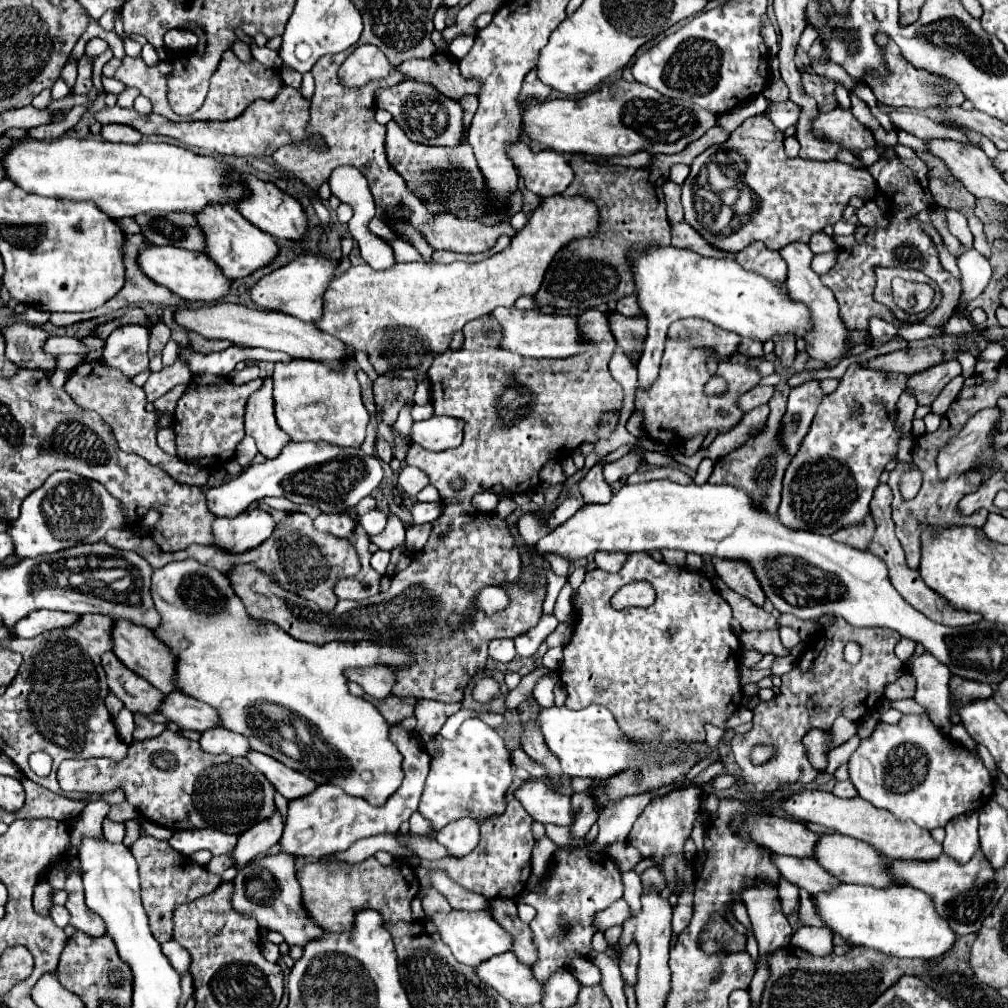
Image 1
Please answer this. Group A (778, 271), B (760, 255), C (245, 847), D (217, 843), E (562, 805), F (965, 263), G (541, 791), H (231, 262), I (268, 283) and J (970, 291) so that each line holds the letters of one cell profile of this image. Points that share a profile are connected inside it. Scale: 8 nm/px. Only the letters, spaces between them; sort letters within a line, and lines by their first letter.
A B
C
D
E G
F J
H
I

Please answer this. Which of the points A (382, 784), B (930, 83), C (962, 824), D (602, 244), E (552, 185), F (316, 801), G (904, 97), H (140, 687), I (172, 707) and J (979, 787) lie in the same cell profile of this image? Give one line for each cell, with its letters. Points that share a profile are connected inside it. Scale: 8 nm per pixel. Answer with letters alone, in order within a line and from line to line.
A
B G
C
D
E
F
H
I
J

